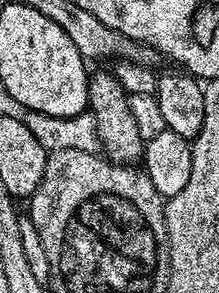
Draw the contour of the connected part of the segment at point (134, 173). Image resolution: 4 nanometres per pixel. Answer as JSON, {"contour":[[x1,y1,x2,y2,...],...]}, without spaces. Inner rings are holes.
{"contour":[[62,149,49,154,46,173,38,189,30,196,30,202,27,204,29,207,26,208,26,214,32,219,42,239,42,246,46,249,53,269,60,269,64,263,64,255,66,259,66,244,70,239,70,228,76,218,76,212,86,201,95,199,98,195,117,195,130,201,130,205,138,209,144,224,151,229,154,237,158,237,160,243,167,244,168,234,164,224,165,200,156,192,150,177,144,174,143,170,132,165,113,163,91,151]]}

